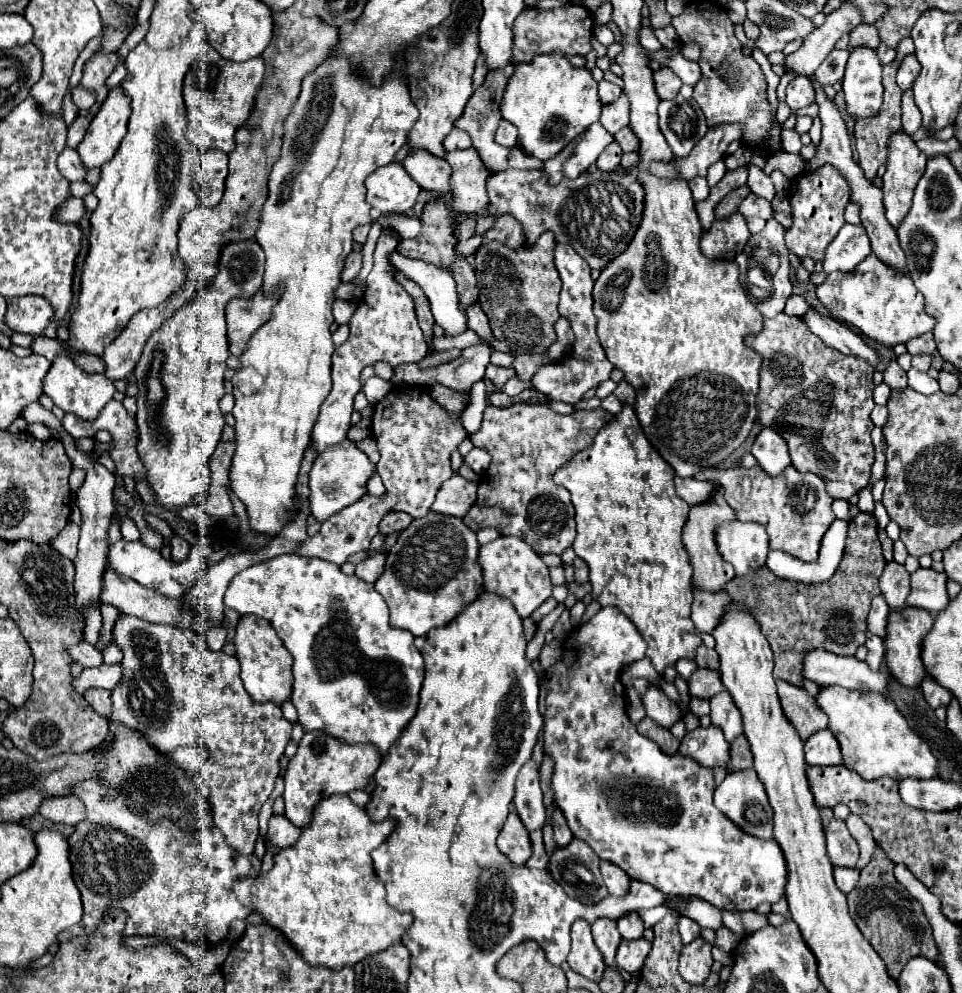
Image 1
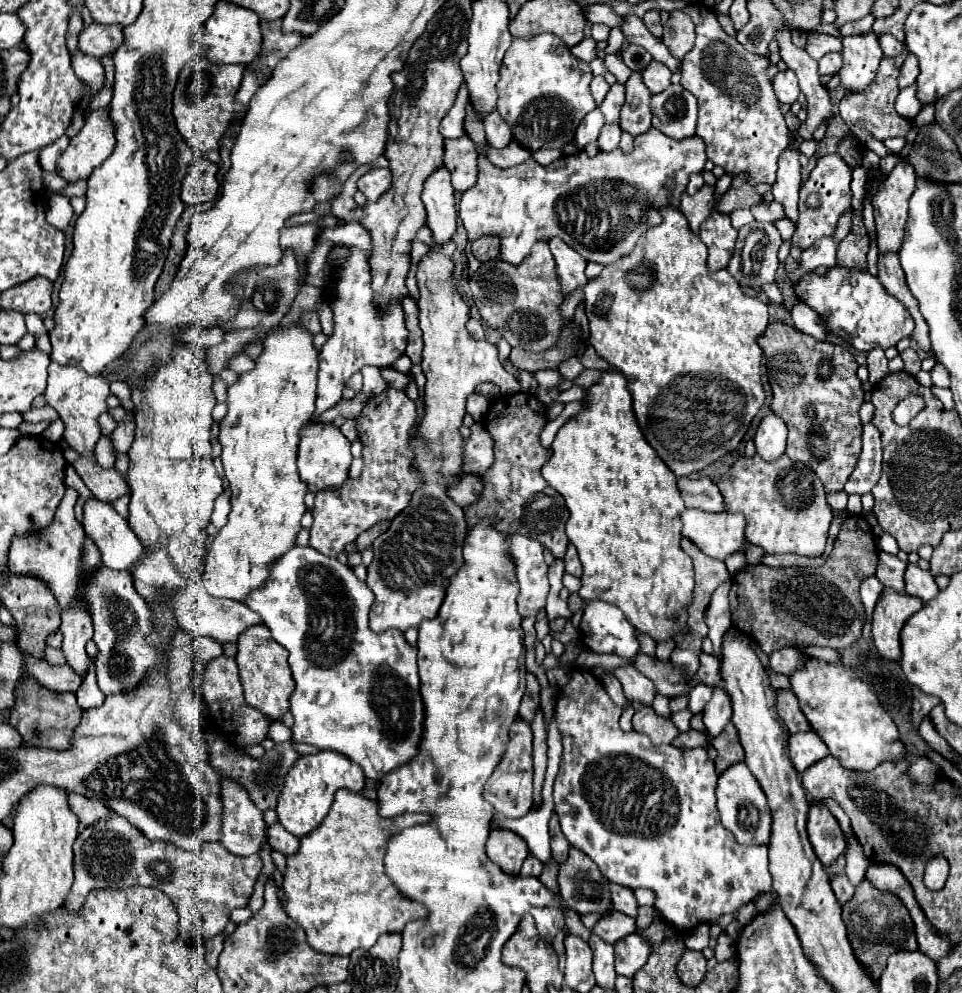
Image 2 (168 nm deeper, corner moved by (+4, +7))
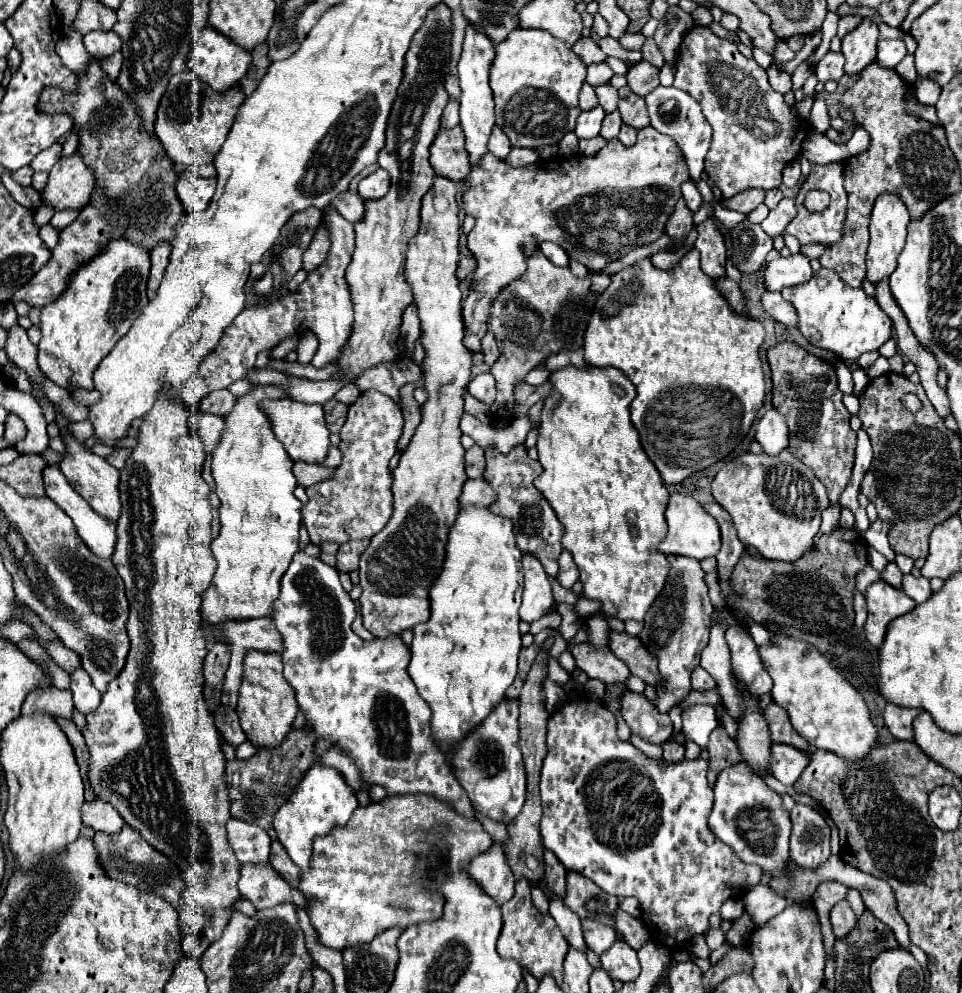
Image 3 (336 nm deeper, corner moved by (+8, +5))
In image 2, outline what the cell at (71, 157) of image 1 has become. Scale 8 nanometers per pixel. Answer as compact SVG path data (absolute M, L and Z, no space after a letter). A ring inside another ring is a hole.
M61 136L59 140L55 140L53 144L49 144L49 146L45 146L45 148L41 150L39 160L43 162L43 168L45 168L47 172L55 172L57 158L63 154L63 150L67 148L67 144L69 144L69 138L67 138L67 136Z

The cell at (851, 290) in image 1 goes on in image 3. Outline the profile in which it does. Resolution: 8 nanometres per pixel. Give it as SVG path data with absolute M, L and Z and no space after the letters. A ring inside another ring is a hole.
M821 268L805 284L781 290L783 298L791 302L797 312L797 328L817 348L837 354L841 360L857 360L861 354L879 350L891 338L893 322L879 308L875 298L869 298L863 288L849 288L833 270Z

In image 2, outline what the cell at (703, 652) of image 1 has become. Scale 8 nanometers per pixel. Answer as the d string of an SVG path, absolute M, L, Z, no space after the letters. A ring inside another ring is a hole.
M701 652L699 656L701 660L701 666L697 670L697 680L703 682L703 684L709 684L709 686L719 686L721 682L721 676L719 676L719 658L713 656L713 654L705 654Z

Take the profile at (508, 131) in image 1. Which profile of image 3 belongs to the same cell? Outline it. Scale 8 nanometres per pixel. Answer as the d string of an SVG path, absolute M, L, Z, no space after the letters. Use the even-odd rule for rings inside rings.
M493 128L491 132L491 138L489 138L489 152L495 154L499 160L505 160L507 154L511 152L511 144L509 144L509 138L501 132L501 128Z

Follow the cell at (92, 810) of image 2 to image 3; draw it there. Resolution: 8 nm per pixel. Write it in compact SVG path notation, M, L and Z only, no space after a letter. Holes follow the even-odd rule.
M93 800L83 804L83 824L91 826L95 832L105 832L105 834L119 834L125 822L113 810L107 802L103 800Z

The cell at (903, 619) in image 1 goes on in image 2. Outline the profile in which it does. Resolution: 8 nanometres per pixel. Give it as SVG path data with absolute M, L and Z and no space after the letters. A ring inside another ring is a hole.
M883 590L873 612L873 644L885 660L901 658L901 630L905 622L923 608L919 598L895 590Z

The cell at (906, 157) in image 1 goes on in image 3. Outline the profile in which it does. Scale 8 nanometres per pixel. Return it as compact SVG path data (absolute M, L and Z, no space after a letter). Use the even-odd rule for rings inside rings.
M883 194L877 198L873 214L871 214L871 240L867 248L867 280L873 284L879 284L881 280L887 280L893 270L897 268L897 256L901 254L905 246L907 236L907 224L909 224L909 212L905 204L901 204L901 198L897 194Z

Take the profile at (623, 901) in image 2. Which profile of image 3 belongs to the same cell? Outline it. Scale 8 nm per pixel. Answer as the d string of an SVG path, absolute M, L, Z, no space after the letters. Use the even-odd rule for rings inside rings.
M617 910L617 930L621 932L623 940L633 948L633 950L639 950L647 940L649 940L649 932L647 928L643 926L641 920L625 914L623 910Z

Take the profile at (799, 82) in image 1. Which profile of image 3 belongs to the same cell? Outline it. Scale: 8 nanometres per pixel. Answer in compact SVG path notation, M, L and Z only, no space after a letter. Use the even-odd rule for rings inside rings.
M771 64L771 66L767 68L767 76L769 76L769 84L771 84L771 88L773 88L775 92L785 94L785 92L791 90L791 74L785 72L783 68L779 68L777 64Z

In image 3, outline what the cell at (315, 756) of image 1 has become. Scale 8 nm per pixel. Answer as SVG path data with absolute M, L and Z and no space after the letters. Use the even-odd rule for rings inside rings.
M313 764L309 772L303 776L301 784L295 788L293 796L289 796L289 800L279 808L273 828L277 832L279 842L287 850L289 858L301 870L307 870L311 860L313 838L327 836L333 830L333 826L345 826L355 808L357 808L355 792L345 784L341 776L337 776L337 770Z

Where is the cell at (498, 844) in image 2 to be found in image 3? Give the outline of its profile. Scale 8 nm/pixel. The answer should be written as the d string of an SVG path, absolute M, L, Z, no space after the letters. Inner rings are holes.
M495 842L493 850L473 858L467 874L497 904L511 900L515 894L515 878L513 872L509 872L509 866L505 866L499 842Z

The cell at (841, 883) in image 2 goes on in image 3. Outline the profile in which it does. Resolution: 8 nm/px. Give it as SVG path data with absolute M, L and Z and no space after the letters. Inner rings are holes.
M845 900L837 902L837 904L831 908L829 918L831 918L833 934L835 934L837 940L843 940L843 938L845 938L845 936L855 928L855 924L857 924L855 914L853 914L849 902L845 902Z

